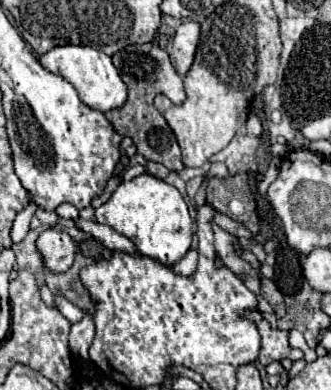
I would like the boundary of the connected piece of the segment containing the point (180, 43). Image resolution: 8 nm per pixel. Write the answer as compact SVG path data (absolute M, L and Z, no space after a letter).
M184 21L173 38L170 59L174 69L180 75L186 75L190 71L190 65L194 61L194 53L200 39L200 25L194 21Z

